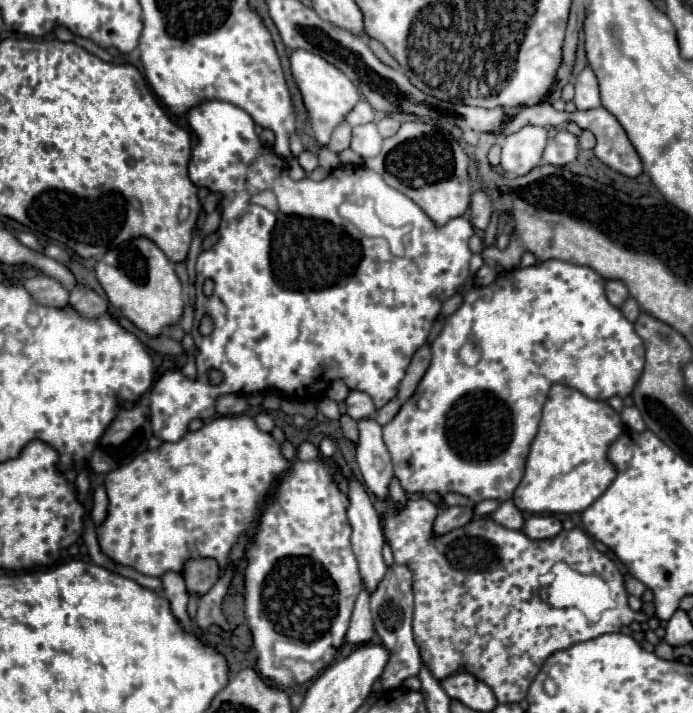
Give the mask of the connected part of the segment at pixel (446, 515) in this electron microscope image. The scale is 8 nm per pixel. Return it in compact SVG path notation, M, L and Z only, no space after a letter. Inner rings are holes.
M458 505L446 507L446 509L438 515L438 519L436 519L436 523L434 523L434 531L436 531L438 535L444 535L444 533L448 533L448 531L452 531L452 529L464 527L472 517L474 517L474 505L468 505L468 507L458 507Z

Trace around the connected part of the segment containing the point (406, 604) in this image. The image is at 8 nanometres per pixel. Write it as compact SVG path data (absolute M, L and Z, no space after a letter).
M404 565L388 567L388 573L386 573L384 581L372 593L370 607L372 607L372 617L374 617L374 629L382 637L382 643L384 643L384 647L390 653L390 659L388 659L388 663L384 667L382 677L380 677L382 689L402 687L402 681L408 679L408 677L418 675L420 667L422 667L420 651L418 651L418 647L414 643L412 629L410 629L410 617L412 617L412 609L414 609L412 571L408 567L404 567Z

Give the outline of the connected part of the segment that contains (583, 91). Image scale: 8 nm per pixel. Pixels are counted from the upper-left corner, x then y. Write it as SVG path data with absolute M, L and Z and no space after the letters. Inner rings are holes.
M586 67L578 77L576 77L576 97L574 103L580 111L600 107L600 91L598 91L598 81L596 75L590 67Z

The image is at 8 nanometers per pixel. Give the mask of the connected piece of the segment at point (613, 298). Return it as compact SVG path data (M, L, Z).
M606 281L606 295L614 307L620 307L628 299L628 289L622 281Z

